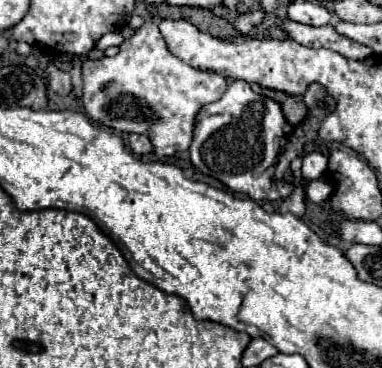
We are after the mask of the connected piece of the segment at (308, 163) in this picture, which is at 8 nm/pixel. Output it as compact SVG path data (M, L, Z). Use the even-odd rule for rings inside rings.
M309 153L303 157L303 177L305 179L321 179L327 171L327 157L323 153Z

